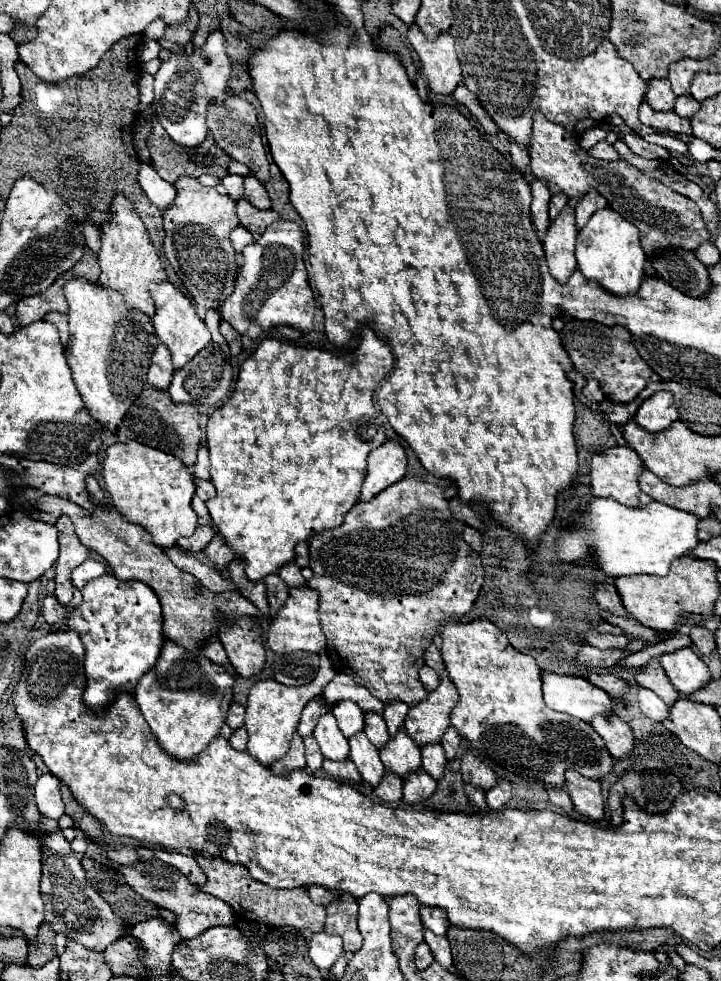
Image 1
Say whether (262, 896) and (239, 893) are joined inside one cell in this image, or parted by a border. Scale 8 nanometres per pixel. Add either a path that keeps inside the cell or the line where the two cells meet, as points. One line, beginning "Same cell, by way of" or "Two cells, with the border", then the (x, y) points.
Same cell, by way of (251, 897)

